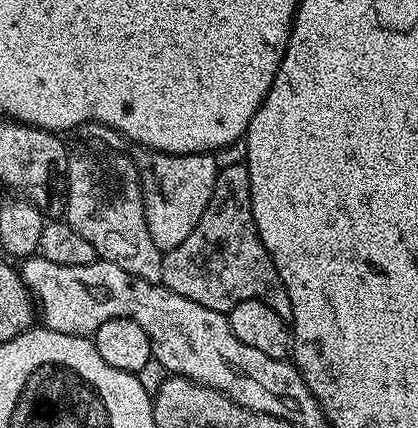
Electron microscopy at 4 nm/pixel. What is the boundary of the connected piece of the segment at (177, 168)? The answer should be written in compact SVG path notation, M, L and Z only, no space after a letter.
M136 146L134 150L135 166L142 169L143 204L147 207L149 233L159 250L166 253L181 245L181 241L185 241L185 237L193 233L197 221L201 221L201 213L205 213L215 192L220 164L215 163L216 156L211 153L170 155L140 146Z

